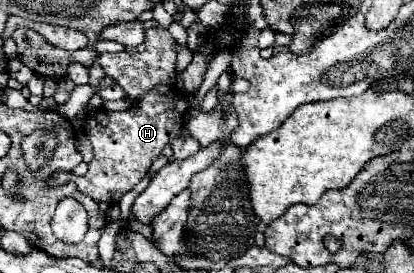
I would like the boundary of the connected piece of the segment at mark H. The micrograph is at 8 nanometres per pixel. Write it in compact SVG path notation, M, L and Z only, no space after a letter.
M159 84L151 92L147 92L137 104L123 112L97 110L95 116L85 118L85 136L93 146L93 160L89 162L89 170L85 176L75 176L73 172L55 172L47 186L61 186L67 182L75 182L77 188L91 196L97 202L119 202L119 198L133 190L147 174L153 160L157 160L167 144L179 136L183 126L183 114L187 110L185 96L169 84Z

